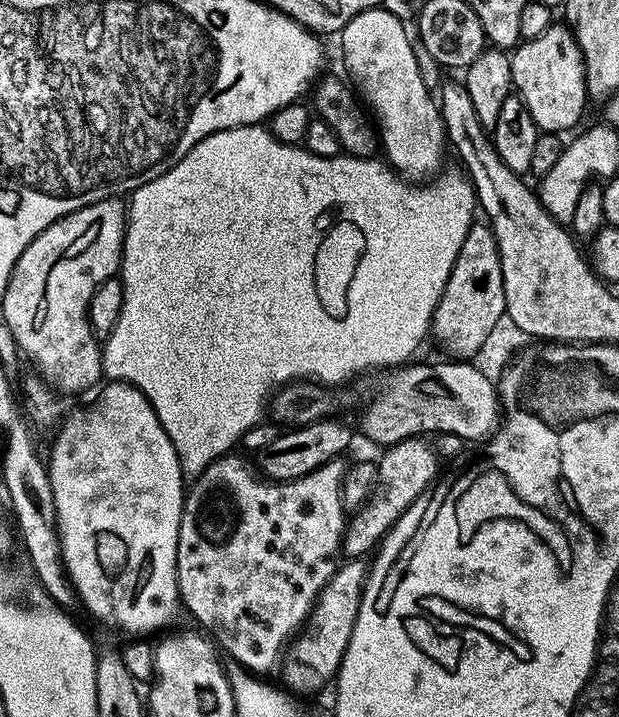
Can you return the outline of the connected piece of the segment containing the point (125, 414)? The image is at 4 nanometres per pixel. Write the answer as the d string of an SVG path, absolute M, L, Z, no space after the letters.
M108 382L93 404L71 412L63 417L55 433L52 457L46 460L56 507L60 556L75 595L94 619L120 632L129 632L132 635L129 637L144 638L147 632L166 627L182 612L176 581L176 555L186 477L152 403L134 384Z

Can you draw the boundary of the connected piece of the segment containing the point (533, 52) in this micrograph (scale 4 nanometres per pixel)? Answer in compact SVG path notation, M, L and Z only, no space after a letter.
M553 23L538 38L523 41L510 57L512 87L524 101L528 119L541 133L564 134L583 118L584 103L589 103L590 97L584 81L582 50L571 28Z

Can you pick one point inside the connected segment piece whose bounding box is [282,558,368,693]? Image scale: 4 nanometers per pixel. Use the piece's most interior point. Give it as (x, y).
(317, 651)

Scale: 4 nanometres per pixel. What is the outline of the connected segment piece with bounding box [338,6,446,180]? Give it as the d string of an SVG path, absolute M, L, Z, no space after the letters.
M381 6L354 14L354 18L350 18L346 26L340 29L338 39L344 64L348 67L347 79L362 100L364 95L363 103L372 107L371 115L387 163L397 176L416 180L422 174L440 170L438 168L444 160L446 137L441 110L422 82L414 40L412 44L404 28L407 28L405 21L399 20L390 10Z

